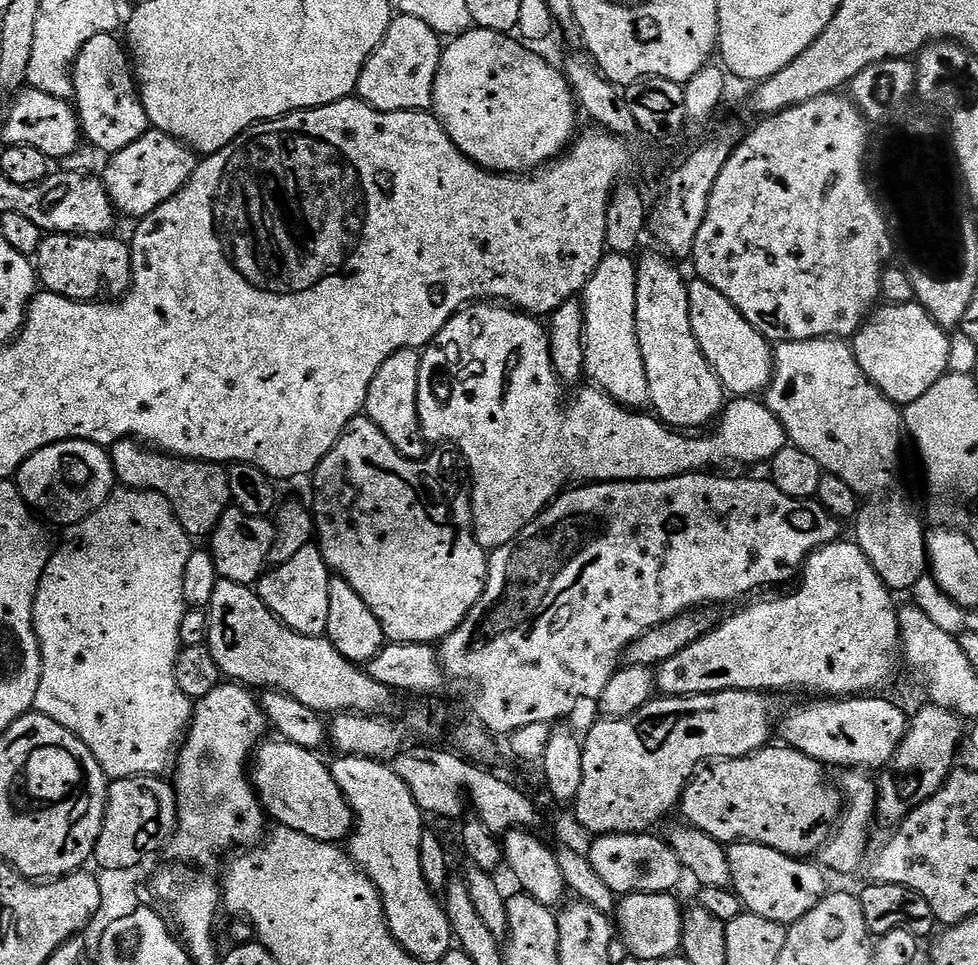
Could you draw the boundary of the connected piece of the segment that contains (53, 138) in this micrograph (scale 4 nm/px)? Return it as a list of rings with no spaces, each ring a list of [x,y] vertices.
[[[25,87],[13,100],[16,101],[4,120],[5,145],[29,144],[56,162],[72,156],[81,147],[82,120],[69,101],[59,100],[50,94],[42,94],[42,90],[29,87]]]

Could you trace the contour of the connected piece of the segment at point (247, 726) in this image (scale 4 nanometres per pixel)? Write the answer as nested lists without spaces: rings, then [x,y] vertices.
[[[222,682],[217,688],[210,690],[206,698],[195,701],[192,722],[188,725],[187,733],[174,760],[178,827],[167,841],[166,852],[184,864],[197,864],[195,867],[200,870],[215,866],[216,852],[247,850],[259,844],[266,835],[266,809],[256,797],[250,779],[250,761],[265,735],[263,732],[266,732],[266,721],[259,699],[255,695],[252,697],[251,694],[253,695],[247,687],[239,683]]]

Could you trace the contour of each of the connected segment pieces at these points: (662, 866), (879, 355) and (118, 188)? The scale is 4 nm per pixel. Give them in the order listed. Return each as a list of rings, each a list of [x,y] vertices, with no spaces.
[[[611,832],[605,836],[596,836],[593,844],[586,849],[590,866],[594,866],[594,874],[610,886],[621,897],[629,896],[632,892],[642,894],[672,894],[680,884],[680,876],[685,870],[678,862],[678,854],[669,846],[667,839],[660,840],[648,832],[631,832],[618,834]]]
[[[885,303],[860,325],[850,343],[866,378],[870,378],[870,382],[874,382],[874,386],[897,406],[907,406],[922,398],[922,394],[949,371],[952,344],[948,336],[949,333],[930,318],[922,305]]]
[[[149,130],[138,138],[138,142],[130,142],[122,150],[111,153],[107,157],[102,173],[106,186],[106,194],[121,217],[133,216],[139,222],[150,215],[162,202],[169,200],[194,174],[198,163],[197,153],[187,144],[175,140],[164,132]]]

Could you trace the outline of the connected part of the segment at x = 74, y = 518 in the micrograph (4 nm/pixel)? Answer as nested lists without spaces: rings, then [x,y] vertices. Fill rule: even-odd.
[[[62,440],[35,451],[19,468],[14,482],[33,511],[68,527],[86,519],[108,500],[116,486],[114,466],[103,445],[89,440]]]

